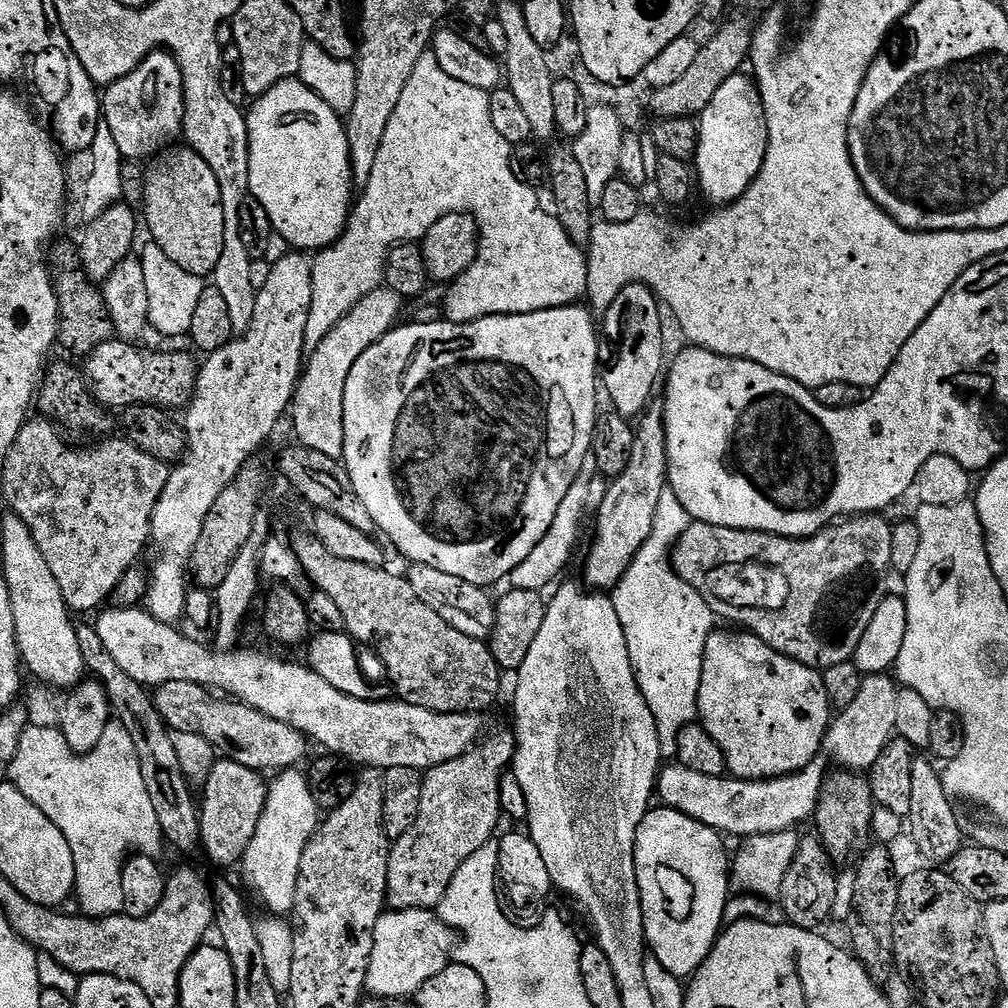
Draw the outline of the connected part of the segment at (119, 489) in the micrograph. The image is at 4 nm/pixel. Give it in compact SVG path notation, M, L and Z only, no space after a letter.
M39 419L24 423L10 450L2 470L4 496L12 507L11 515L22 518L30 534L34 534L34 542L38 542L38 550L42 550L42 558L46 558L46 566L54 573L69 609L73 613L95 613L139 561L136 559L143 554L144 543L149 543L152 515L166 490L170 468L165 461L138 450L124 438L108 440L97 448L71 448L64 441L65 433L53 421Z

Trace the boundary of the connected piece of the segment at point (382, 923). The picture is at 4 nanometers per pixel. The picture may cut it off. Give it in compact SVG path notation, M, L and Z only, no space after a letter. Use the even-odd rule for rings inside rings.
M426 908L386 910L378 918L378 926L374 926L374 950L370 950L370 966L364 987L373 997L381 1000L404 1000L415 997L416 993L422 990L422 986L426 986L426 982L442 974L442 970L446 970L446 966L453 963L457 943L457 937L452 929L441 922L435 911Z

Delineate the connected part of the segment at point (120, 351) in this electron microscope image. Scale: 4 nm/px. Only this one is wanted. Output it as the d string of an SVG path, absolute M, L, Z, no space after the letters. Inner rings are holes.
M113 338L86 357L82 372L96 401L105 410L123 410L134 404L155 404L165 410L187 409L196 393L198 360L188 352L139 352L135 343Z

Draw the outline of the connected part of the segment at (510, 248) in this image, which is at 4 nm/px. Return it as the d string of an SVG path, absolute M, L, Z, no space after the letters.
M425 54L418 62L415 79L417 81L421 80L424 84L413 82L406 86L406 90L402 90L402 98L398 101L397 108L394 109L394 115L390 117L390 126L386 126L386 138L382 138L382 150L378 150L378 162L374 162L374 174L370 174L370 182L359 193L358 203L353 207L348 217L348 226L345 228L343 236L332 246L321 249L313 257L311 270L313 301L311 303L310 322L307 323L306 328L306 342L304 343L307 351L314 351L322 340L330 334L330 330L343 317L348 315L362 298L372 293L375 288L381 287L382 278L378 273L378 260L387 259L388 253L397 244L423 241L424 235L430 230L430 226L434 226L434 222L438 222L438 218L455 212L466 212L469 216L474 217L480 231L480 249L476 255L476 261L457 280L451 281L450 288L452 288L452 293L449 296L447 293L446 296L446 304L448 300L448 313L446 313L446 316L451 323L469 324L487 316L509 316L510 314L526 314L527 312L537 312L538 310L550 310L551 308L561 308L567 304L574 304L585 299L588 291L588 258L585 249L568 237L566 230L562 230L562 226L556 221L555 215L547 207L544 209L540 205L541 193L525 184L518 175L517 169L514 167L513 145L504 141L502 134L498 134L498 129L494 127L494 122L490 122L489 93L478 90L474 86L466 86L462 82L450 78L450 74L446 74L446 70L437 68L436 58L431 54Z

